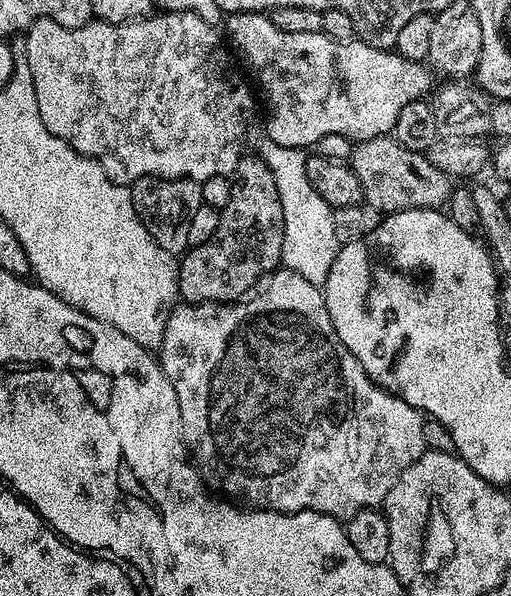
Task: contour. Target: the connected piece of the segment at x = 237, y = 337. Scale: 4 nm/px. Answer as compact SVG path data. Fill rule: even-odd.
M276 266L271 269L272 272L268 276L268 281L257 290L253 296L241 295L239 298L217 298L215 300L194 300L189 299L188 304L180 304L177 308L172 308L168 312L168 317L164 321L159 321L158 329L154 334L153 355L158 362L158 366L162 370L162 374L166 378L166 382L170 382L170 390L174 392L174 398L178 402L178 430L180 431L180 441L184 444L185 449L190 453L191 459L194 461L195 467L199 468L200 476L204 479L204 484L215 495L219 496L226 504L231 504L233 508L247 510L249 512L304 512L307 508L315 512L329 512L341 518L352 516L358 510L366 510L367 508L376 508L380 503L380 499L386 494L386 490L390 490L390 482L394 482L394 478L398 478L398 474L402 474L402 470L406 466L410 466L410 462L414 462L414 458L418 458L418 454L425 449L422 442L422 416L417 409L407 408L404 404L399 404L397 400L385 400L379 396L370 386L370 382L366 380L362 374L362 370L358 366L358 362L353 356L347 352L342 346L342 342L338 342L338 338L334 334L334 330L330 330L330 322L326 322L326 310L322 310L322 294L320 293L319 283L309 273L302 270L294 270L293 268L285 268Z

